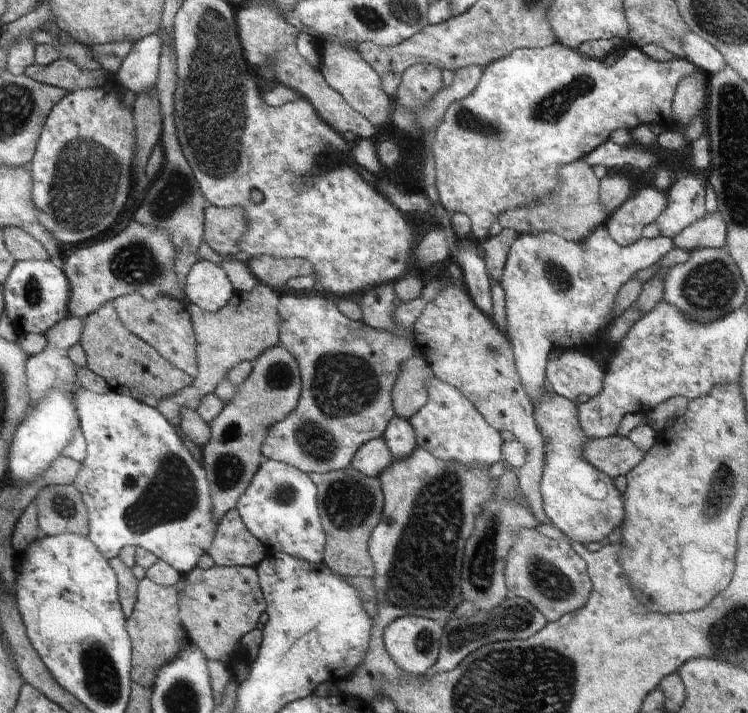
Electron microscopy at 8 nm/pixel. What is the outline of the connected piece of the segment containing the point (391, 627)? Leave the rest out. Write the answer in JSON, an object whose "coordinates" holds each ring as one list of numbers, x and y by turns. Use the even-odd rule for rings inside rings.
{"coordinates":[[408,615,393,620,384,629,383,641,386,652,401,669,413,675,426,675,437,661,442,633,435,620]]}

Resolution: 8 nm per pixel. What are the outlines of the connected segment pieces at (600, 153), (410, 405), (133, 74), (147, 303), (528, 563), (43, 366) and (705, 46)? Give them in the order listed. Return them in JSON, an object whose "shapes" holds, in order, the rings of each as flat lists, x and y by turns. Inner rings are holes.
{"shapes":[[[606,141,590,154,580,159,591,167,595,164,602,164,608,168,622,168,625,165,632,165,638,168,648,168,655,163,660,163,656,156,649,152,636,149,632,145,622,147,613,141]],[[422,357,406,359,394,383,391,399,395,414,409,419,427,403,427,381,435,376]],[[148,35,132,45,130,52,121,60,113,80,134,94,149,93,155,88,162,52,160,37]],[[140,293,115,298,111,303,116,309,118,318,132,334,153,346,162,358,191,376,192,379,198,376,195,332,186,304,168,295,159,294,155,299,147,299]],[[525,528,517,534,512,548,506,555,504,578,509,596,527,600,545,616,548,623,556,622,562,616,581,609,593,591,587,562,580,556,579,549,567,540,546,537,535,528]],[[66,317,46,332,47,347,38,354,32,355,26,363,27,385,31,396,30,407,34,406,46,394,48,388,58,383,74,383,76,375,73,362,69,359,68,349,78,345,85,319]],[[688,30,681,38,684,58,695,64,706,76,719,73,727,65,724,55,701,36]]]}

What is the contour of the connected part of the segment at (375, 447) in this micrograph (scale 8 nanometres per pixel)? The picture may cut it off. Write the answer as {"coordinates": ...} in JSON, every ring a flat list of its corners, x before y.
{"coordinates":[[378,437,370,439,359,448,351,466,366,476,378,477,394,459,395,456,389,451,386,441,383,437]]}

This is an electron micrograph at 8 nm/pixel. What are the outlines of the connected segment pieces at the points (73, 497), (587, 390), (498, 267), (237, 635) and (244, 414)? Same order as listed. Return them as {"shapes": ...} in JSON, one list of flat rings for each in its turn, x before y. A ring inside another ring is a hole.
{"shapes":[[[50,485,43,488,34,500,38,510,38,530,52,537,74,533,87,537,89,518,82,495,74,485]],[[565,350,554,361,547,361,545,378,554,393,572,402,580,394,596,396,602,386,605,372,597,360,582,351]],[[504,229,495,237,489,236,483,243,484,258,489,277,500,282,511,244,518,238,515,230]],[[214,565,203,570,194,567,189,573,182,576,179,586,179,617,187,635,200,650,213,661,222,661,228,664,241,651,241,638,249,632,256,633,258,617,265,611,266,603,259,576,255,567,221,567]],[[281,344,266,349,253,360,251,373,237,385,237,393,222,412,209,422,210,440,201,449,207,474,213,513,220,520,237,505,253,476,266,461,261,446,268,431,296,410,301,393,298,363]]]}

